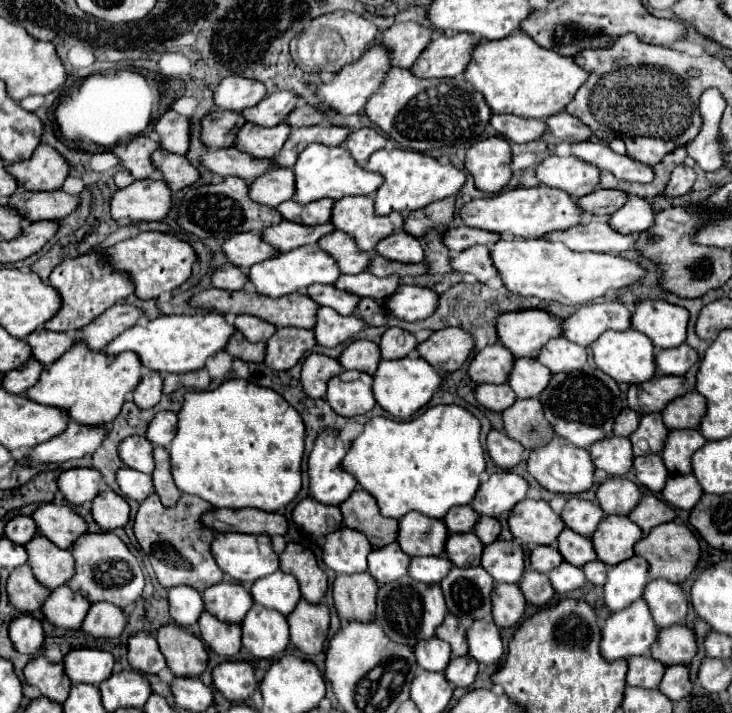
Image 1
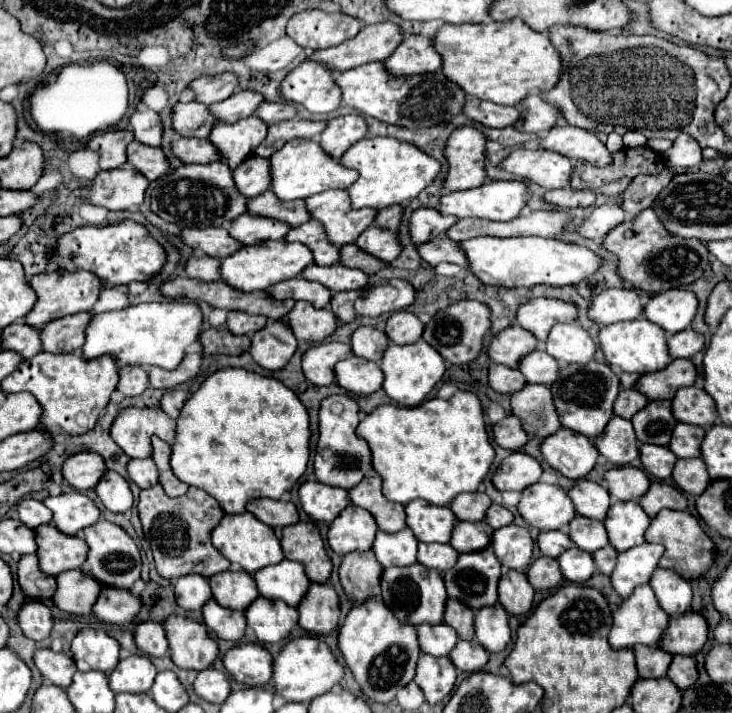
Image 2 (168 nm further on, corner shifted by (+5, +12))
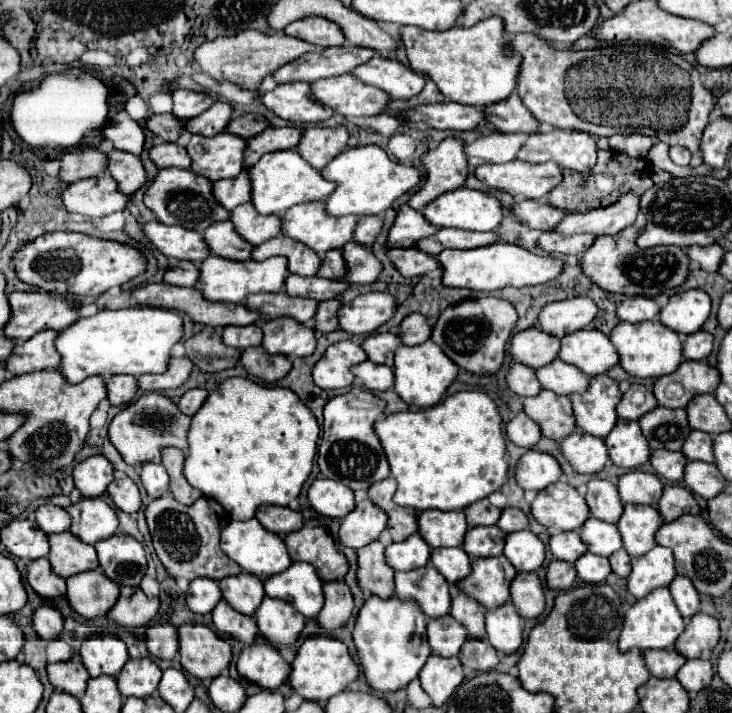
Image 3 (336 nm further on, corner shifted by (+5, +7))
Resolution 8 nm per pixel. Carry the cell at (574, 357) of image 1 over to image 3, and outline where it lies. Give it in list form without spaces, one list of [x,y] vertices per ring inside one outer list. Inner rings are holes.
[[[579,329],[563,337],[559,359],[583,369],[589,377],[607,373],[611,367],[619,365],[619,353],[599,329]]]

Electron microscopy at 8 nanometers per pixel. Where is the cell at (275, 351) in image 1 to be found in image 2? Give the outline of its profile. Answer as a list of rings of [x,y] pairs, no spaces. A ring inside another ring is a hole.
[[[271,320],[251,336],[251,356],[267,370],[279,370],[297,350],[297,338],[285,320]]]

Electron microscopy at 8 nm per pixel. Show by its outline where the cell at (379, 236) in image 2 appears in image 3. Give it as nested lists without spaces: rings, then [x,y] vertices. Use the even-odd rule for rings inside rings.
[[[353,241],[343,245],[343,259],[347,265],[345,283],[349,285],[367,285],[373,283],[381,273],[379,259],[371,253],[369,247],[355,245]]]

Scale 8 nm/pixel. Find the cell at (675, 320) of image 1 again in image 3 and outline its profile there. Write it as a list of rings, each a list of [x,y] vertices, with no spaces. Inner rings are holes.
[[[701,289],[681,291],[671,295],[669,303],[661,309],[659,319],[663,325],[681,335],[691,335],[703,327],[711,313],[711,299]]]

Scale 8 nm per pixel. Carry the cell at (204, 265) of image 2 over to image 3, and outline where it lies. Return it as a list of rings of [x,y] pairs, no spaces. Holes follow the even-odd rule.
[[[195,265],[191,267],[171,267],[167,269],[167,273],[163,275],[163,281],[169,285],[177,285],[177,287],[195,287],[195,281],[199,279],[199,269]]]

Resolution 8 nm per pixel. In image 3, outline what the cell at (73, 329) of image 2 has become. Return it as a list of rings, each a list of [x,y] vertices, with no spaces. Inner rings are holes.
[[[43,331],[29,341],[15,343],[13,353],[5,359],[5,369],[11,375],[25,375],[43,369],[57,369],[59,353],[55,351],[55,339],[59,333]]]

